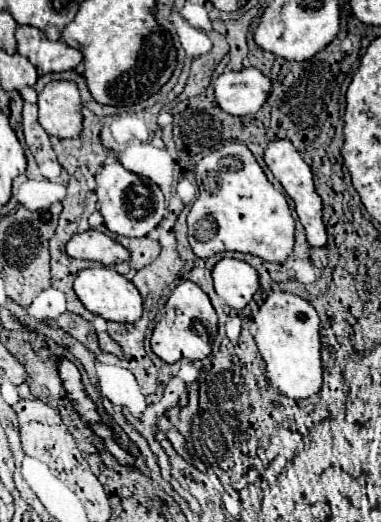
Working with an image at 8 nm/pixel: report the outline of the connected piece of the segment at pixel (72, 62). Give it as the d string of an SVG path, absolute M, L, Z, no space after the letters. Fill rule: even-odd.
M19 26L17 28L17 52L31 60L41 74L73 70L81 64L83 56L79 50L57 40L51 42L39 28Z

